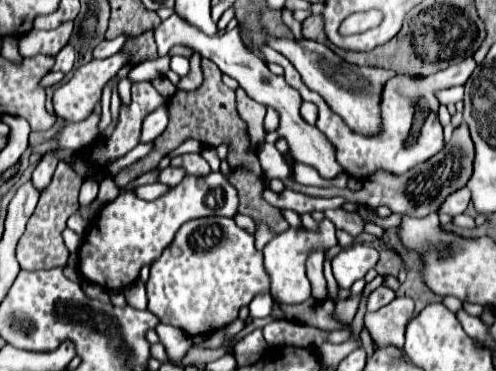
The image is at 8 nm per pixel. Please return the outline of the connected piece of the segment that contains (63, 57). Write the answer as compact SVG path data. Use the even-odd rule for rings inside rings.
M67 44L57 56L55 56L55 66L53 66L53 72L63 72L67 74L74 66L76 59L76 52L74 48L71 48L71 44Z

